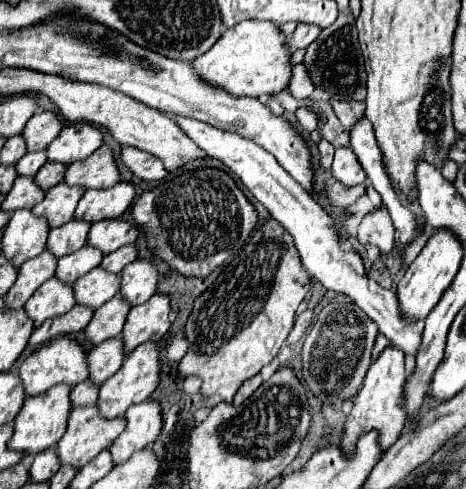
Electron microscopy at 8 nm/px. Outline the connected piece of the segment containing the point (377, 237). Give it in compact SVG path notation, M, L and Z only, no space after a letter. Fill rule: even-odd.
M382 205L368 213L358 227L360 243L374 243L382 253L390 253L394 247L394 227L388 209Z

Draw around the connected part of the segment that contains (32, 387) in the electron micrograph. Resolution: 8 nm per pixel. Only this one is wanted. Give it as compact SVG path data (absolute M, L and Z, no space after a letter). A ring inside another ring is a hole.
M66 335L64 337L56 337L56 339L48 341L46 345L42 345L40 349L36 349L32 355L28 355L22 361L20 377L24 381L26 395L40 395L40 393L48 391L50 387L54 387L58 383L78 385L80 381L88 379L88 359L86 359L84 345L78 343L72 337L66 337Z

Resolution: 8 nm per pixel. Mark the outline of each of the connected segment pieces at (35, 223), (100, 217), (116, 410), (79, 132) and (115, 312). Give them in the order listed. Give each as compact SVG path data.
M18 209L12 213L8 227L2 237L2 253L20 267L24 261L38 257L46 249L48 239L48 221L40 215L34 215L28 209Z
M116 183L110 189L86 189L84 197L76 207L76 219L82 221L104 221L118 219L132 205L136 197L136 189L132 183Z
M144 343L138 345L122 363L122 367L100 385L100 397L98 397L98 407L100 413L108 419L124 415L126 409L134 403L142 403L146 401L154 389L160 383L160 371L162 371L162 363L160 363L160 343Z
M68 123L60 135L48 145L48 161L60 161L70 165L72 161L86 159L98 147L102 147L104 135L90 123Z
M122 295L112 297L112 301L106 301L100 309L94 311L94 317L86 327L86 339L92 345L98 345L110 337L120 335L128 313L130 305L124 301L124 297Z

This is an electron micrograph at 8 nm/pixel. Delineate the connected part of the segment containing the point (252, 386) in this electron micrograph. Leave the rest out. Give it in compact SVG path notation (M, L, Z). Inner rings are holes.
M256 375L256 377L244 381L242 387L238 389L238 393L234 395L234 405L242 405L242 403L260 387L260 383L262 383L262 377L260 377L260 375Z

